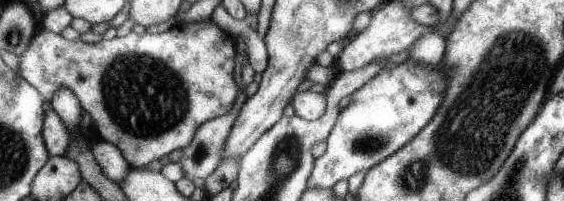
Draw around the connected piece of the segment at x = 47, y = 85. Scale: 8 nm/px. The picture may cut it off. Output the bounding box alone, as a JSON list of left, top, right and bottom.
[17,18,239,168]

